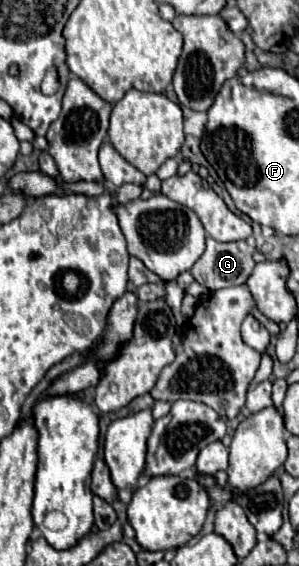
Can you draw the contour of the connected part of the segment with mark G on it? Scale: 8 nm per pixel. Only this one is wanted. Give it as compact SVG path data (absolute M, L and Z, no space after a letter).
M206 238L206 250L192 266L190 274L194 280L208 290L220 290L228 286L246 284L252 274L254 248L240 242L216 242L214 238Z

